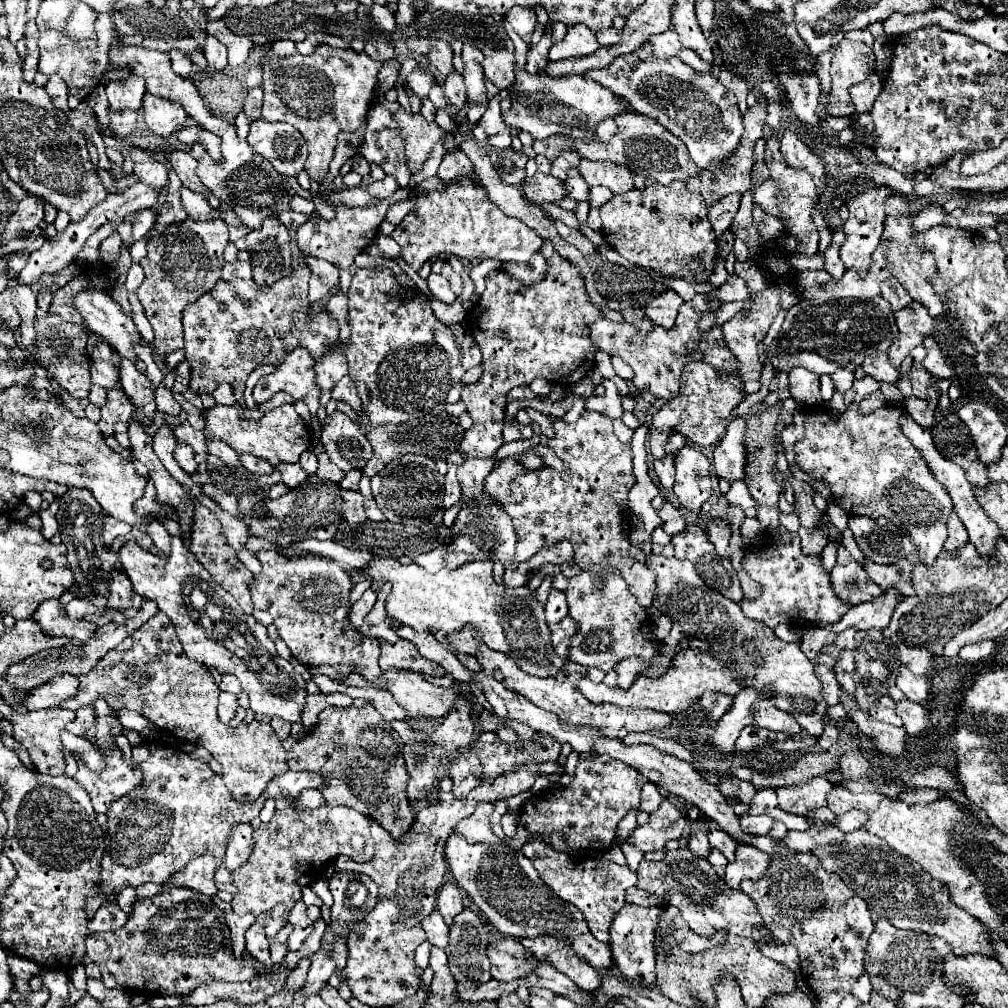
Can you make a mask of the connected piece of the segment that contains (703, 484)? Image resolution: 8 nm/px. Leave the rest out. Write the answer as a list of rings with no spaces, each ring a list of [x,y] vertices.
[[[684,445],[678,449],[674,453],[674,463],[676,483],[672,491],[688,511],[698,513],[702,503],[712,495],[714,467],[694,445]]]

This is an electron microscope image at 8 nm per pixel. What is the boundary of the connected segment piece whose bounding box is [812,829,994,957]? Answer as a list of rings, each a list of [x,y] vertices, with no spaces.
[[[866,829],[848,833],[842,845],[816,847],[812,853],[828,871],[836,875],[856,873],[840,877],[868,903],[872,919],[884,917],[898,929],[912,929],[938,935],[946,941],[952,941],[952,949],[956,955],[982,953],[994,957],[990,933],[982,927],[980,921],[976,921],[972,915],[958,909],[950,901],[948,887],[942,887],[940,881],[934,881],[918,863],[906,861],[906,857],[898,857],[894,849],[890,849],[880,837],[874,837]]]

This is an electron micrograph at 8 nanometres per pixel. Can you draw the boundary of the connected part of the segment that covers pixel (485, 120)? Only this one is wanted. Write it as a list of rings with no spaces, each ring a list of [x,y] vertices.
[[[507,89],[502,90],[488,103],[488,109],[480,119],[480,125],[486,129],[488,135],[498,135],[498,133],[502,133],[506,129],[506,123],[504,123],[502,115],[500,115],[500,102],[508,96],[509,91]]]

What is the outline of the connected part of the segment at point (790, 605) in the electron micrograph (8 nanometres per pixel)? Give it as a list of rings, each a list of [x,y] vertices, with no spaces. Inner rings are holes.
[[[778,527],[776,531],[762,535],[744,553],[742,565],[748,575],[762,585],[762,595],[756,601],[744,601],[742,611],[754,621],[762,621],[770,629],[776,629],[780,623],[798,623],[798,619],[804,623],[818,621],[828,625],[836,623],[848,611],[848,607],[832,593],[830,575],[824,571],[820,557],[802,555],[798,533]]]

